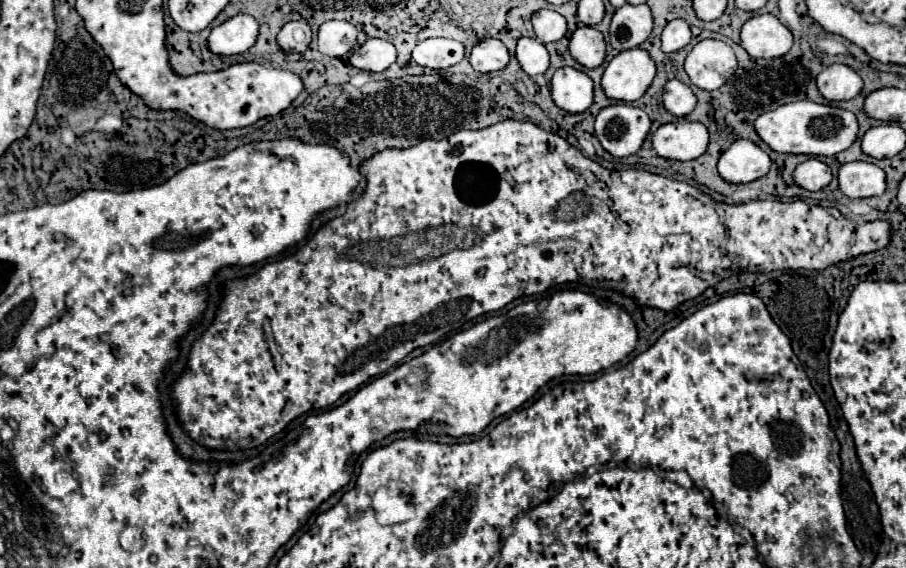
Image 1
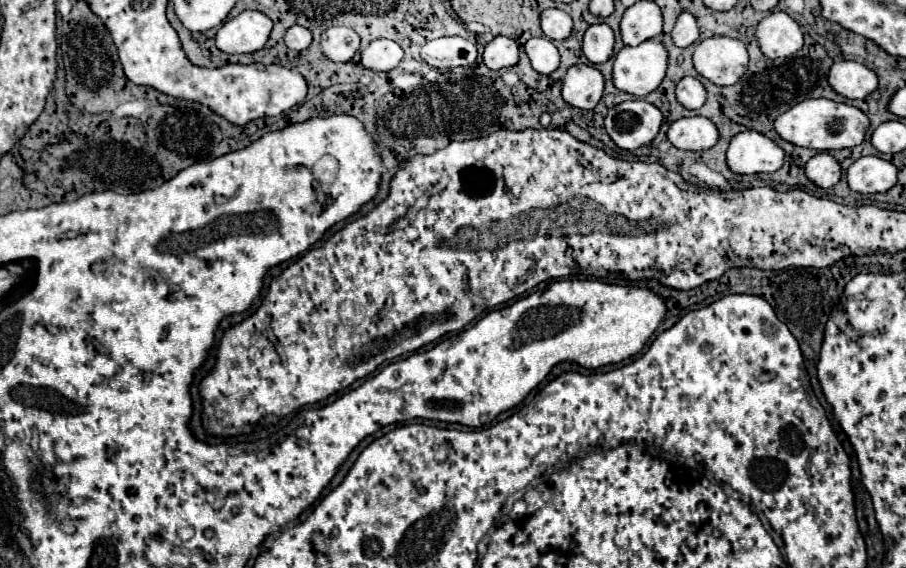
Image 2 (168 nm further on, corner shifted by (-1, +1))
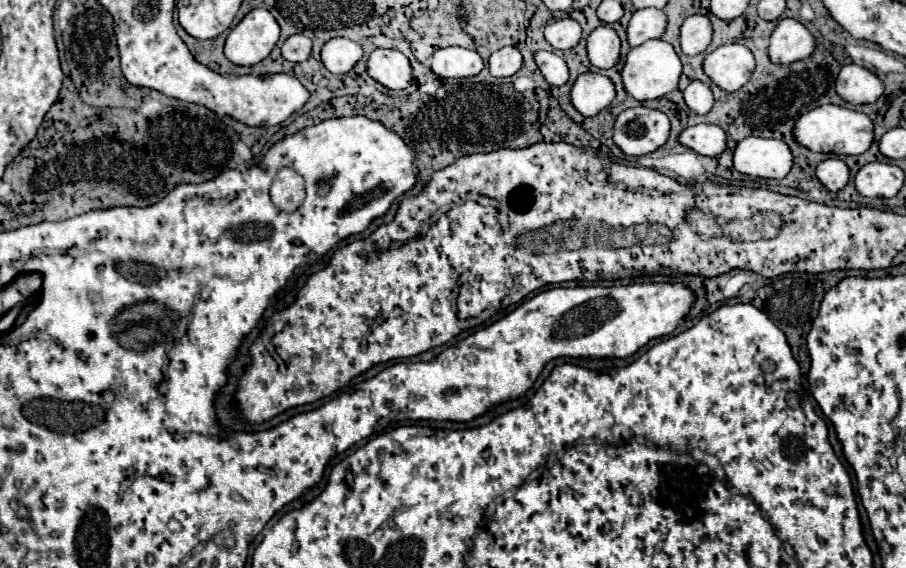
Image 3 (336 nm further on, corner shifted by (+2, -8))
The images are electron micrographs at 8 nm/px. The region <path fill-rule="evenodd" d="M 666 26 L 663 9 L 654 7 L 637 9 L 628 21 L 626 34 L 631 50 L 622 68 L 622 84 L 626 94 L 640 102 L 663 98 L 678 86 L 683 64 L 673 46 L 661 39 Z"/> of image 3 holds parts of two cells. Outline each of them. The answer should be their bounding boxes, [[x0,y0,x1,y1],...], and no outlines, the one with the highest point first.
[[626,7,667,49],[621,39,683,102]]

